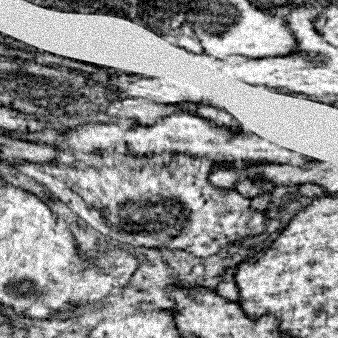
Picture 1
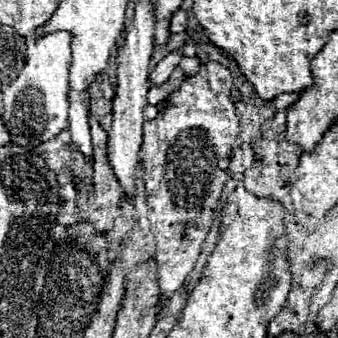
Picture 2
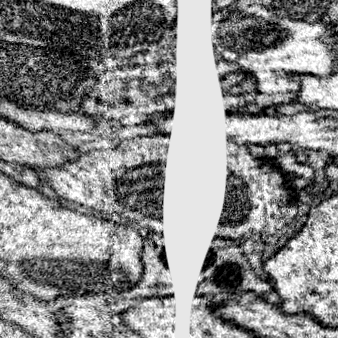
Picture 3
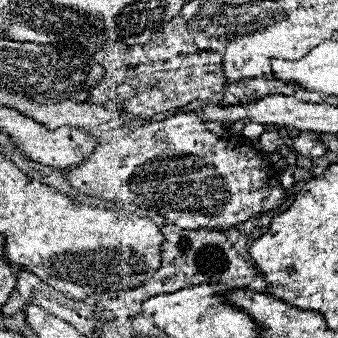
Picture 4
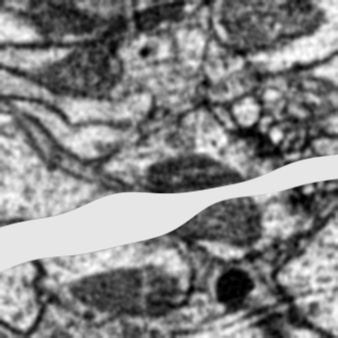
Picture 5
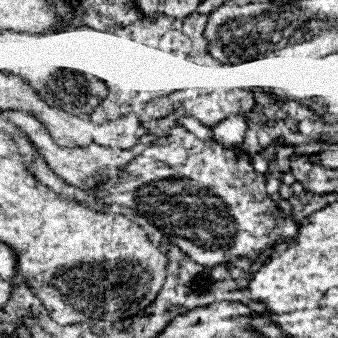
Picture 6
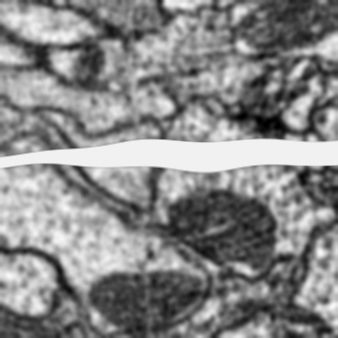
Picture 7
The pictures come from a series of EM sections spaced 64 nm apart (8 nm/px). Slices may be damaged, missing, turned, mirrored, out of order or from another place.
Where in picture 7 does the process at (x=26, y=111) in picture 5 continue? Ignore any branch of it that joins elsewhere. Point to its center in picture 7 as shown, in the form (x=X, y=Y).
(x=129, y=177)

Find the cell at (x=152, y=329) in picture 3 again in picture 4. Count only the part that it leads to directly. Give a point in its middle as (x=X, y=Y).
(x=197, y=314)

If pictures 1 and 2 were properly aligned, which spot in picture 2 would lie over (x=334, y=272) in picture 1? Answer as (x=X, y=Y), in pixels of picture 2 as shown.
(x=267, y=3)

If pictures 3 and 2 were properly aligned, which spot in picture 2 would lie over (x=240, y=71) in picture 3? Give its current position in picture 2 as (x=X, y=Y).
(x=72, y=115)

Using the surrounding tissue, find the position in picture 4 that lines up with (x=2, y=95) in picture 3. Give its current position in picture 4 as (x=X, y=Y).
(x=13, y=92)

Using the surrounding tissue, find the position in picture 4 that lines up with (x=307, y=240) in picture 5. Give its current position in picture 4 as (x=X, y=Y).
(x=287, y=216)

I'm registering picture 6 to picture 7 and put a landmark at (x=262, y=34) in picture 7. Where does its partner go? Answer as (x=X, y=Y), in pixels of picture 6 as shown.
(x=246, y=45)

